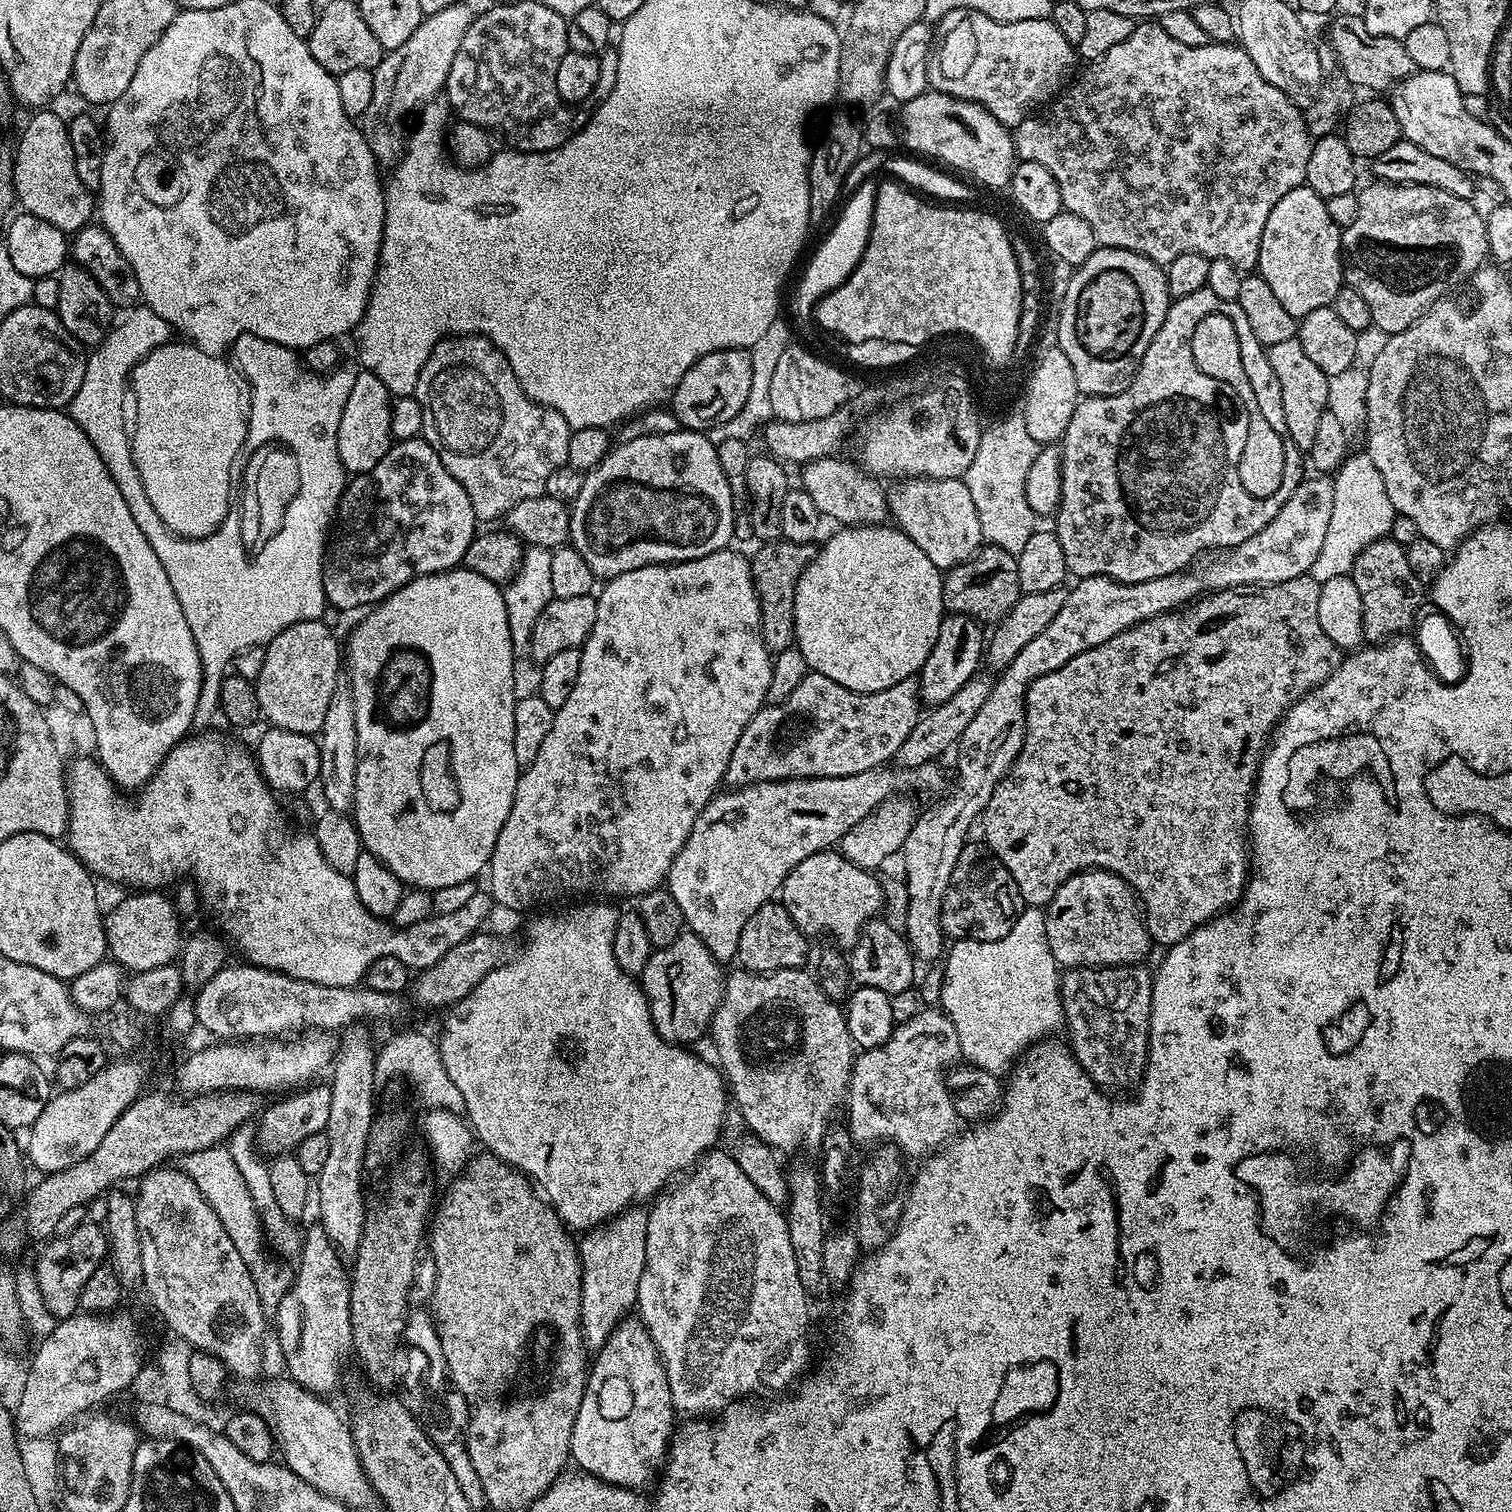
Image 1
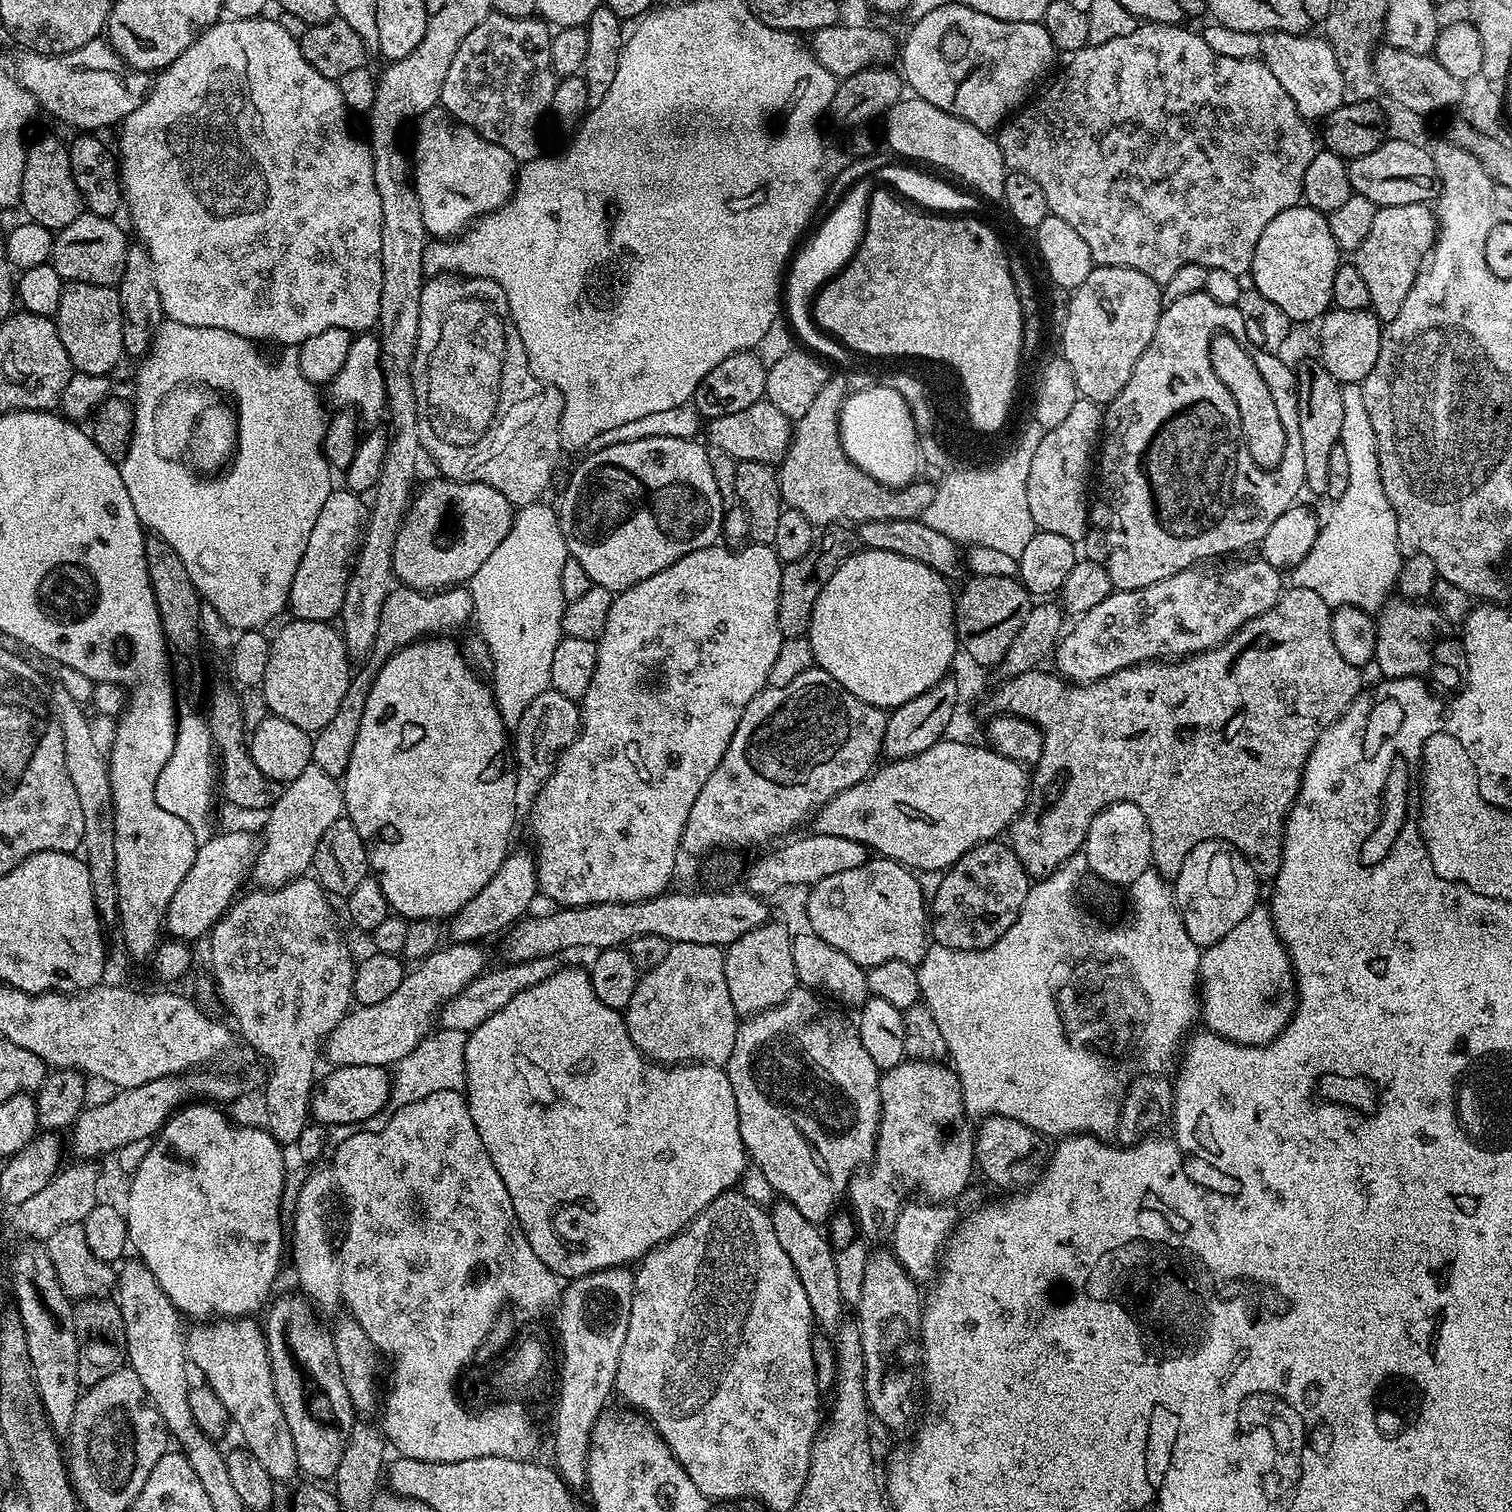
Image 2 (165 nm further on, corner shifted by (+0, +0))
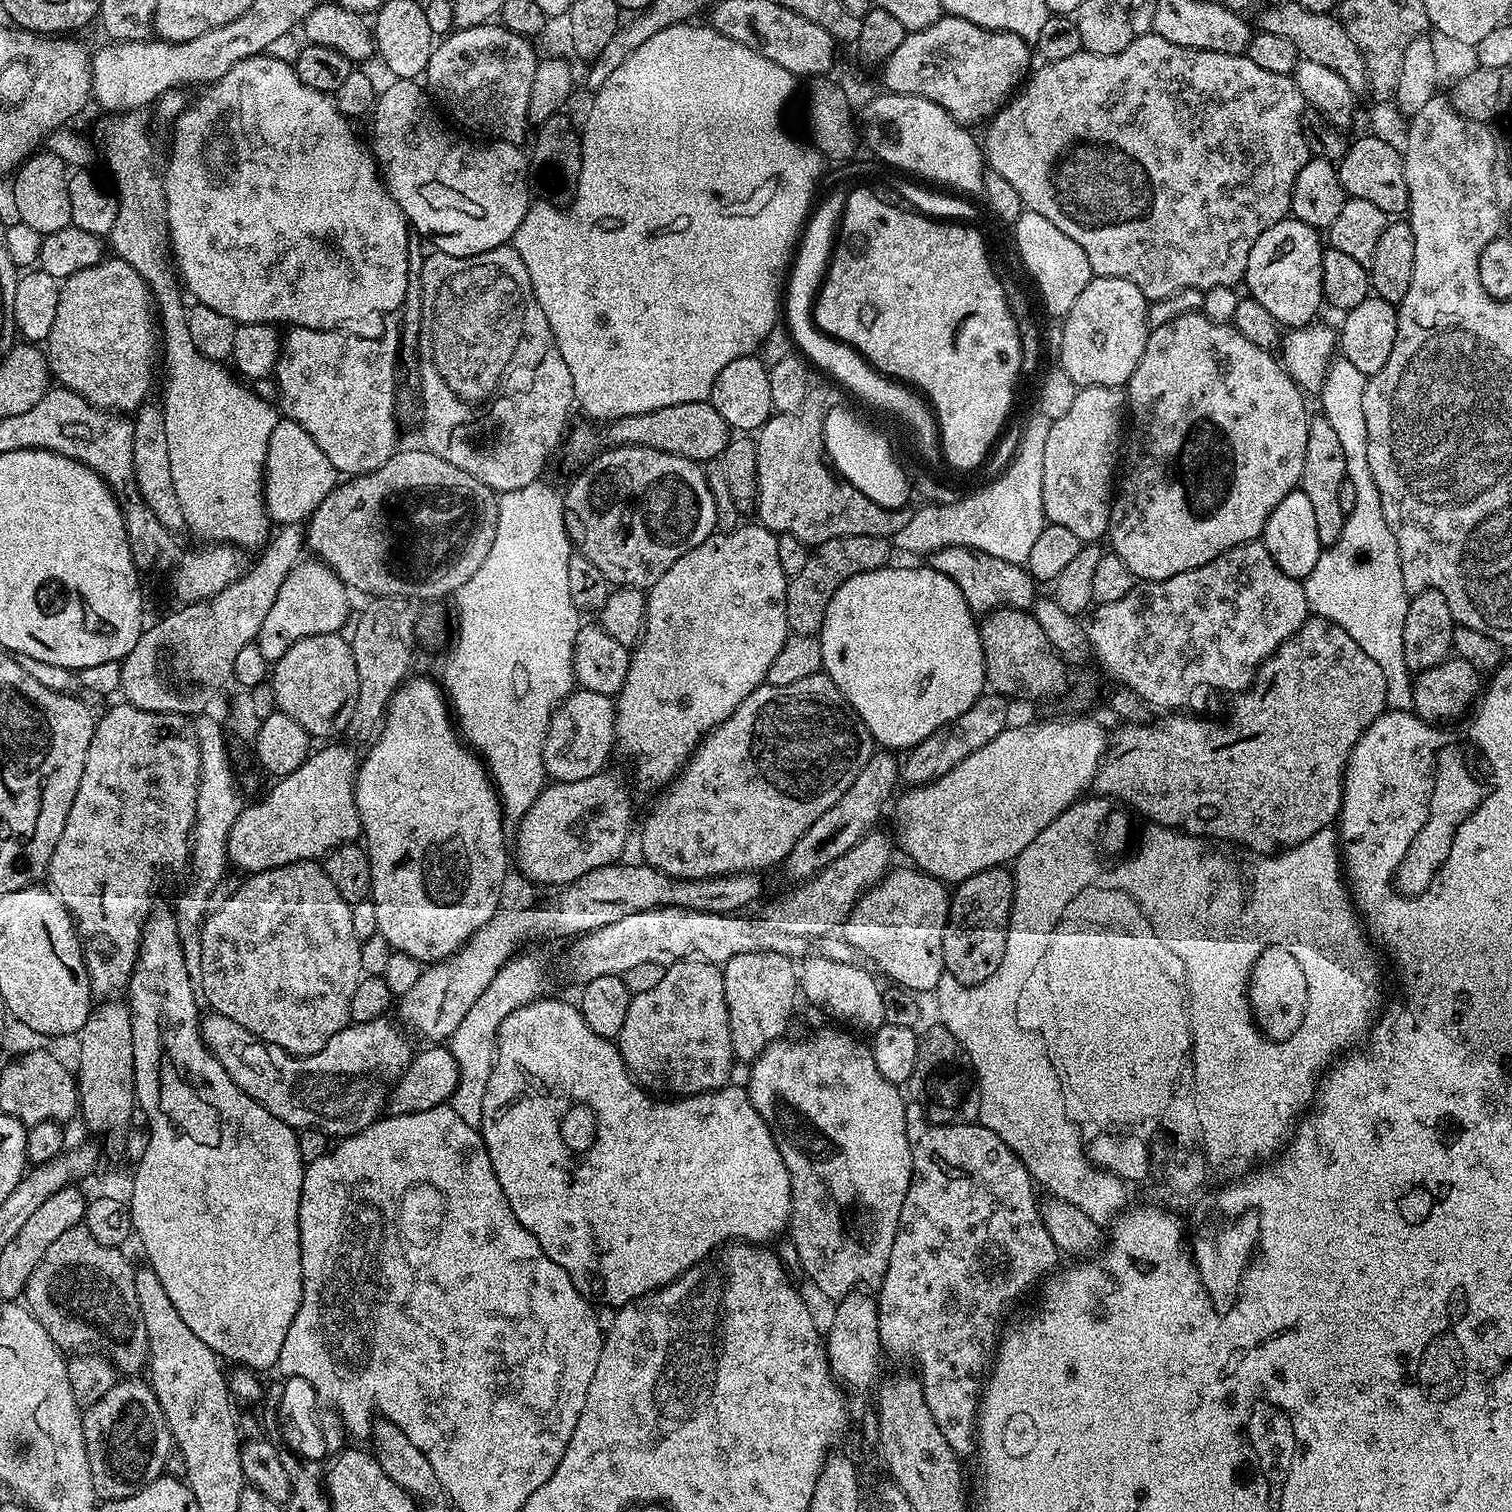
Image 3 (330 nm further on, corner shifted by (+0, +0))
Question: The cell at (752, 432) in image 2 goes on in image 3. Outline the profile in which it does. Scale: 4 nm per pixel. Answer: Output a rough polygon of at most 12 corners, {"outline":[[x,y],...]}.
{"outline":[[708,400],[573,427],[576,466],[634,444],[687,460],[723,456],[728,423]]}

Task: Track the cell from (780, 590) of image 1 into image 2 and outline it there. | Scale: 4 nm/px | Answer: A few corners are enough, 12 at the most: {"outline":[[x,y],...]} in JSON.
{"outline":[[830,524],[781,567],[778,630],[808,635],[814,602],[860,547],[855,527]]}

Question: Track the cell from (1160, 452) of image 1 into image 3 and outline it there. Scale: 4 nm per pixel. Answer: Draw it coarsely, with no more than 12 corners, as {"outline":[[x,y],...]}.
{"outline":[[1203,311],[1126,385],[1111,551],[1174,578],[1297,491],[1305,393]]}

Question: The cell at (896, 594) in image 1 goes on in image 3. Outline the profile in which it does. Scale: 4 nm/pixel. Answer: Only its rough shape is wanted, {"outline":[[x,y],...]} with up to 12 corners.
{"outline":[[879,568],[830,598],[823,671],[881,749],[986,688],[946,574]]}

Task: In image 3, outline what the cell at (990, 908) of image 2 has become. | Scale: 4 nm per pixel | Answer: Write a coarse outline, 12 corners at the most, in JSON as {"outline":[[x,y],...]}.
{"outline":[[987,868],[955,885],[944,970],[985,984],[1005,963],[1013,873]]}

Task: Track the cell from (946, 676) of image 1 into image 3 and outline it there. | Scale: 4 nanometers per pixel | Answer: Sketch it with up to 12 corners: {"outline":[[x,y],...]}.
{"outline":[[873,751],[782,862],[811,880],[877,825],[901,761]]}

